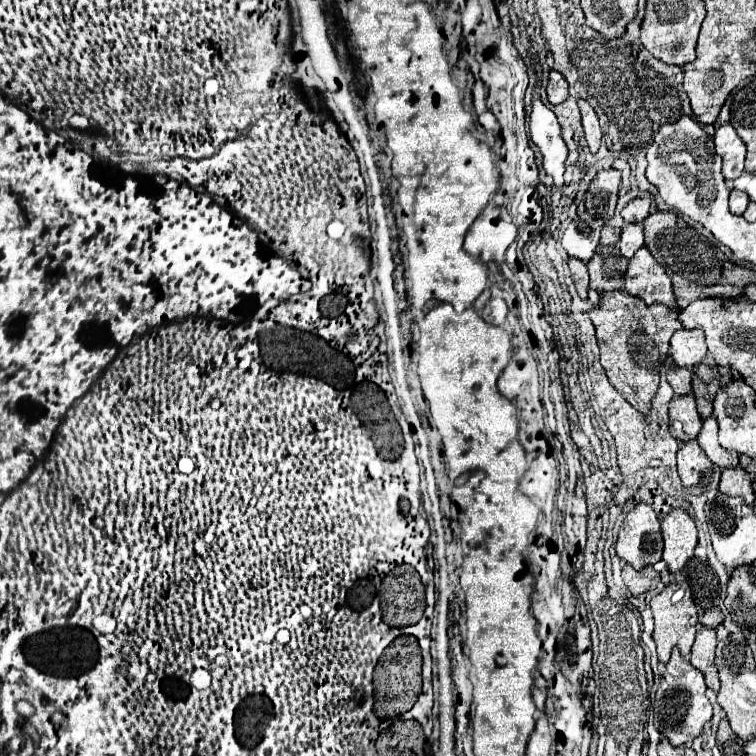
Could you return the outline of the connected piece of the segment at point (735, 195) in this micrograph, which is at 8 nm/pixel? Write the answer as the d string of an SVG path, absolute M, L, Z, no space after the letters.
M731 190L731 196L729 196L729 206L731 206L731 212L733 214L743 214L745 208L749 204L749 198L745 192L739 192L739 190Z

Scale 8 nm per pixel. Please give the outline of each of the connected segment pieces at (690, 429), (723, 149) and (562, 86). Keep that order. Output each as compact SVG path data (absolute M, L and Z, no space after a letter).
M675 396L669 406L669 420L671 420L671 434L681 440L697 440L701 430L701 416L697 414L695 398L693 396Z
M723 124L715 132L715 152L723 158L723 176L725 180L735 180L743 172L745 162L745 144L737 136L731 124Z
M551 70L549 74L549 86L547 86L547 98L551 104L561 104L567 100L569 92L567 92L567 80L563 78L561 72L557 70Z

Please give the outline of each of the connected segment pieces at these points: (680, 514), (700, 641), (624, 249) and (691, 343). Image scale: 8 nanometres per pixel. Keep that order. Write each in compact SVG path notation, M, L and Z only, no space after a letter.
M675 508L661 520L661 532L665 540L663 560L667 562L669 572L677 574L693 558L693 550L697 546L695 522L685 510Z
M701 628L701 630L697 632L695 644L693 644L693 648L691 648L691 664L693 664L697 670L703 672L707 688L711 688L713 692L719 692L717 668L715 668L715 664L713 664L715 646L717 646L715 630L711 630L711 628Z
M625 224L619 240L621 254L629 260L643 246L643 226L641 224Z
M677 330L671 336L671 356L677 366L693 370L707 354L705 336L699 330Z

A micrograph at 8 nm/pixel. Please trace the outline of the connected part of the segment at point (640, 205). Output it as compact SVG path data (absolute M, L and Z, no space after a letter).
M635 198L623 210L621 216L625 222L643 222L649 216L649 198Z

